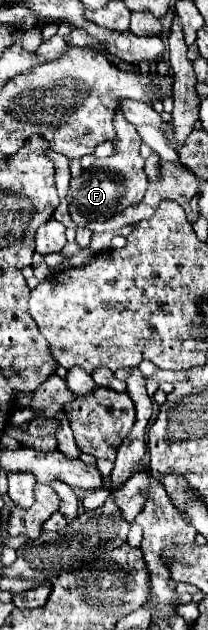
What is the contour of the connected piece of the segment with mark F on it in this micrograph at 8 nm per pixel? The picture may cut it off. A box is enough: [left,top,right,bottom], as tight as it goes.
[67,112,147,226]

